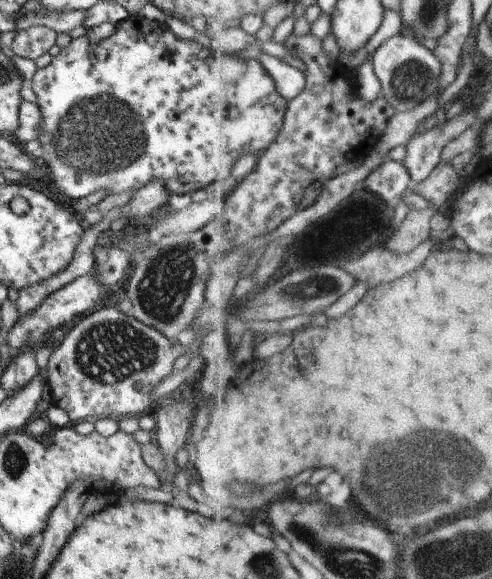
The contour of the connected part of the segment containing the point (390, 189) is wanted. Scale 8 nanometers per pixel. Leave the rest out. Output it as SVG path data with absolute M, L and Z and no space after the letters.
M389 159L373 170L363 180L365 190L381 196L385 202L394 204L409 187L410 177L404 163Z

